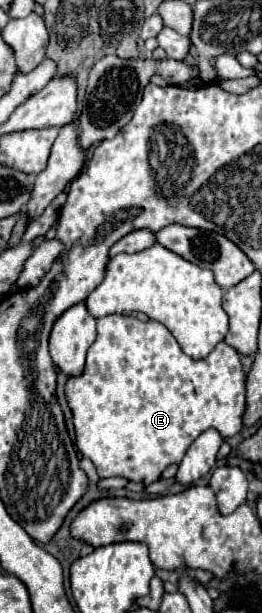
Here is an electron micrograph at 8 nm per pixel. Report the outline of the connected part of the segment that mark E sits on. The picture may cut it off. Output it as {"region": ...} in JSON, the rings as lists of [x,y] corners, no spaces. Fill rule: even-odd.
{"region":[[[106,315],[98,319],[98,337],[88,349],[84,375],[70,377],[66,383],[66,399],[74,415],[76,447],[94,463],[100,479],[126,477],[148,485],[158,481],[168,465],[180,463],[192,441],[206,429],[214,427],[226,439],[236,435],[242,429],[246,387],[240,355],[224,341],[206,359],[196,361],[180,349],[162,323],[146,323],[130,315]]]}

